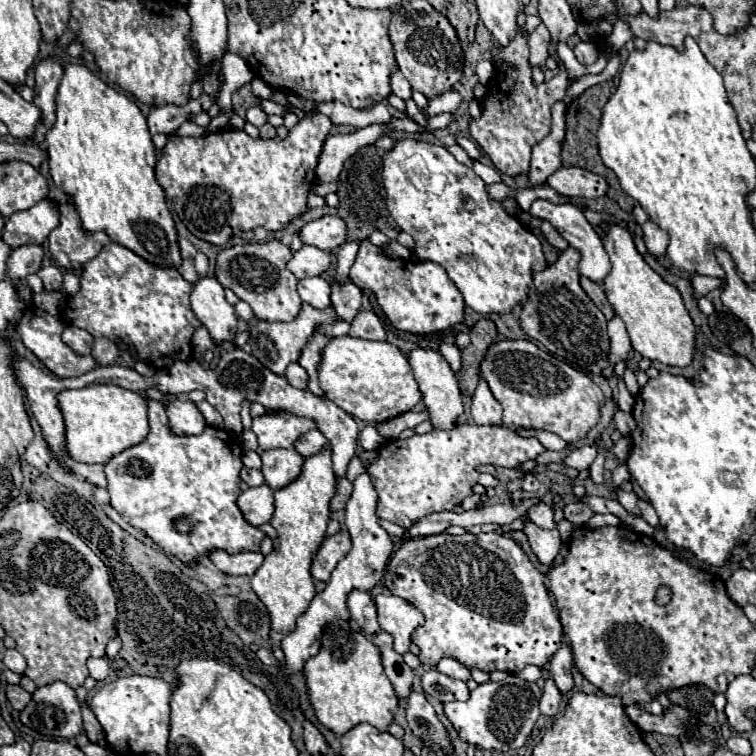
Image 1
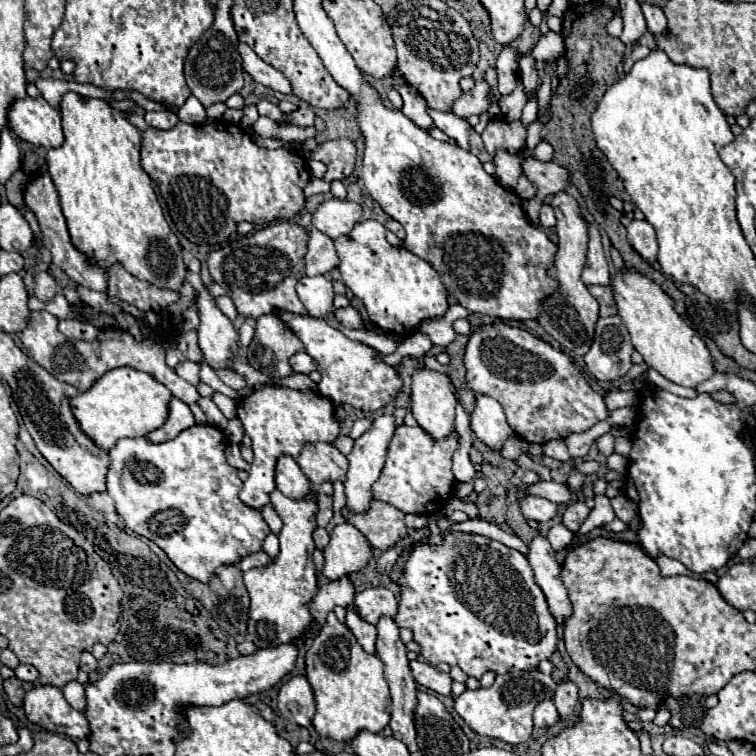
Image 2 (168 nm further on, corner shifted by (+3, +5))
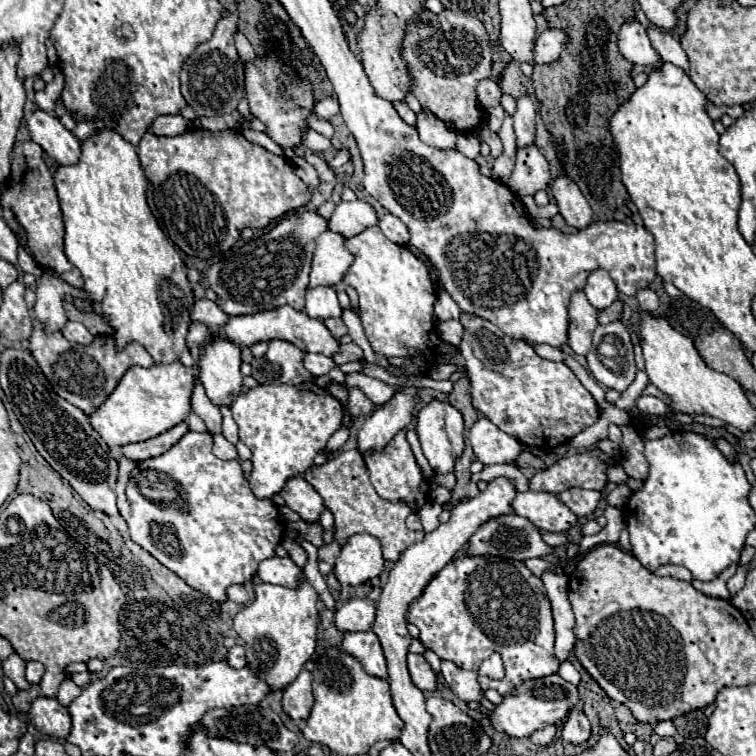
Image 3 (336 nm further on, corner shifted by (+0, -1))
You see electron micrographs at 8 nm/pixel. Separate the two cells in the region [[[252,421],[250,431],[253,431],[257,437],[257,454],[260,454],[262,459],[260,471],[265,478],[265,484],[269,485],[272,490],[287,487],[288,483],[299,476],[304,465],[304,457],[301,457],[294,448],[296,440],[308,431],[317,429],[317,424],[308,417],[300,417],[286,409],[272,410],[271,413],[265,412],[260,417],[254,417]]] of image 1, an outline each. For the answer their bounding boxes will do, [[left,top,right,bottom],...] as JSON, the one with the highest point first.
[[250,409,317,454],[260,448,304,490]]

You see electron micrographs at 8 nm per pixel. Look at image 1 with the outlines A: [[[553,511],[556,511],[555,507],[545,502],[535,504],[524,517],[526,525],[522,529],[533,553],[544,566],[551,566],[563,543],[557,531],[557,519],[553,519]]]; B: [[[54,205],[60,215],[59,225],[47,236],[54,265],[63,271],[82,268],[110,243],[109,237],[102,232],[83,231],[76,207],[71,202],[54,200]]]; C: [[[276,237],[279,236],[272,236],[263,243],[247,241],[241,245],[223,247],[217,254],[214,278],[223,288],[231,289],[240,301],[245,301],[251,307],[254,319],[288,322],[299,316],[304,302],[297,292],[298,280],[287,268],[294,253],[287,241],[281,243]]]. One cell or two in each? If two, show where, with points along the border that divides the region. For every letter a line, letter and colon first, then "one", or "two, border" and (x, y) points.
A: two, border (525, 516), (542, 528), (556, 528)
B: one
C: one

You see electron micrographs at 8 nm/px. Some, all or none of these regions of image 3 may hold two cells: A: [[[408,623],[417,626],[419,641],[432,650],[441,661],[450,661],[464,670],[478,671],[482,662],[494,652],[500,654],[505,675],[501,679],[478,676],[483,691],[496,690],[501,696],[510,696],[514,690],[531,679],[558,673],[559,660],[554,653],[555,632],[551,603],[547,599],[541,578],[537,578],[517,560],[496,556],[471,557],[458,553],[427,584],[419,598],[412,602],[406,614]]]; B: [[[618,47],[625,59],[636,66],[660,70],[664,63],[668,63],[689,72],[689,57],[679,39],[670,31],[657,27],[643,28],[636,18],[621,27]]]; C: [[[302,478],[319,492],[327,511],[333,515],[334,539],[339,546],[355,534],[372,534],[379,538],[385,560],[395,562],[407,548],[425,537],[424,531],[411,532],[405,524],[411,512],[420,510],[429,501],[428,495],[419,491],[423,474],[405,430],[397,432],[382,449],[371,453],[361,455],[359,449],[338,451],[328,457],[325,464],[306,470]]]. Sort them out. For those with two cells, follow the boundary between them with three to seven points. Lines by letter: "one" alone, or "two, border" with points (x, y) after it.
A: one
B: two, border (646, 29), (646, 34), (652, 47), (664, 62)
C: two, border (362, 455), (361, 457), (372, 487), (385, 499), (403, 499), (414, 510)

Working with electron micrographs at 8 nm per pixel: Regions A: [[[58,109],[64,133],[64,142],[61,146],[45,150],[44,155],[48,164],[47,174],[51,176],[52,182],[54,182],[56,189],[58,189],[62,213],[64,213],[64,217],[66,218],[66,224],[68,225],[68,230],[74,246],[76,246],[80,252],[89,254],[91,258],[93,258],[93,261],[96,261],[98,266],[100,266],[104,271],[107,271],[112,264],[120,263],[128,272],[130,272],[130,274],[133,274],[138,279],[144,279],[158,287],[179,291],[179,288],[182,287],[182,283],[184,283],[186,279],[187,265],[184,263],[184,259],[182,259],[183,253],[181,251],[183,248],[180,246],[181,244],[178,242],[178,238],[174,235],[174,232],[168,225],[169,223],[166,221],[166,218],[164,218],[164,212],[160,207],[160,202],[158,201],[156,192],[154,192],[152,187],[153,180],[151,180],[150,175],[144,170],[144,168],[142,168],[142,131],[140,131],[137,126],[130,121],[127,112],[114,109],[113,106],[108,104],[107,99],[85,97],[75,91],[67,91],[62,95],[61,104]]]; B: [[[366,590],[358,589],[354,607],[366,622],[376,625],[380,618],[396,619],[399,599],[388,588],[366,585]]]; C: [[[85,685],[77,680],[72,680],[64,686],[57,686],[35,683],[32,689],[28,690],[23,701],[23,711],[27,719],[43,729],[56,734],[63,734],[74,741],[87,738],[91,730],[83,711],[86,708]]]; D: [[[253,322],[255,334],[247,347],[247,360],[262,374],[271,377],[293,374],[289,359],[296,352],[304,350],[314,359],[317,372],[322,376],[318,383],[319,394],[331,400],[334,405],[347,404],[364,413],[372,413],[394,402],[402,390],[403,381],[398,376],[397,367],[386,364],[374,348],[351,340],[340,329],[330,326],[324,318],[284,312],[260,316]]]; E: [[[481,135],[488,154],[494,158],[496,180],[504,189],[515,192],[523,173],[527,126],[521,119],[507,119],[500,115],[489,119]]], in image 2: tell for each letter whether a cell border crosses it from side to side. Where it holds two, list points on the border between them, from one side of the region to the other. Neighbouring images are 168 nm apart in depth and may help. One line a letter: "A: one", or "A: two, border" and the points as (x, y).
A: one
B: one
C: two, border (61, 688), (63, 697), (75, 709), (82, 711)
D: two, border (279, 314), (283, 322), (300, 340), (304, 349)
E: two, border (522, 152), (510, 153), (500, 149), (493, 156)

